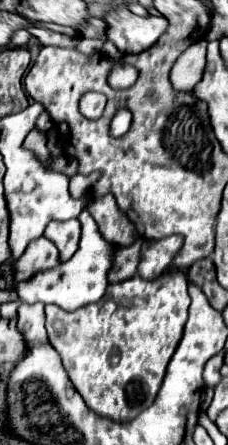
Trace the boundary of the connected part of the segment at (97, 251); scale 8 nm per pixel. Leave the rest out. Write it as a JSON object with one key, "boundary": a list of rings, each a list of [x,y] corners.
{"boundary":[[[83,209],[77,219],[81,223],[81,241],[79,241],[79,249],[75,251],[75,255],[63,265],[55,267],[55,271],[43,271],[43,275],[35,275],[31,283],[21,283],[17,291],[21,303],[37,303],[37,301],[53,303],[65,311],[73,311],[73,309],[85,307],[87,303],[95,303],[105,295],[107,285],[109,285],[107,273],[113,265],[117,245],[103,239],[103,235],[97,229],[97,223],[93,221],[87,209]]]}

